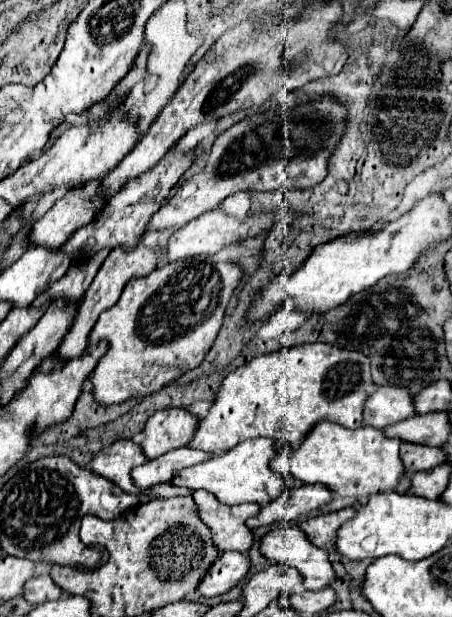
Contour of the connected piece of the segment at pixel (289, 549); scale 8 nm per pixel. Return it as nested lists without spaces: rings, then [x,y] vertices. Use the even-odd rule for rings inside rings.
[[[274,528],[266,536],[262,536],[260,544],[262,554],[278,564],[284,564],[288,568],[298,568],[304,576],[304,588],[306,590],[322,590],[330,586],[336,580],[336,572],[332,568],[332,562],[328,560],[328,554],[322,548],[316,548],[300,528]]]

